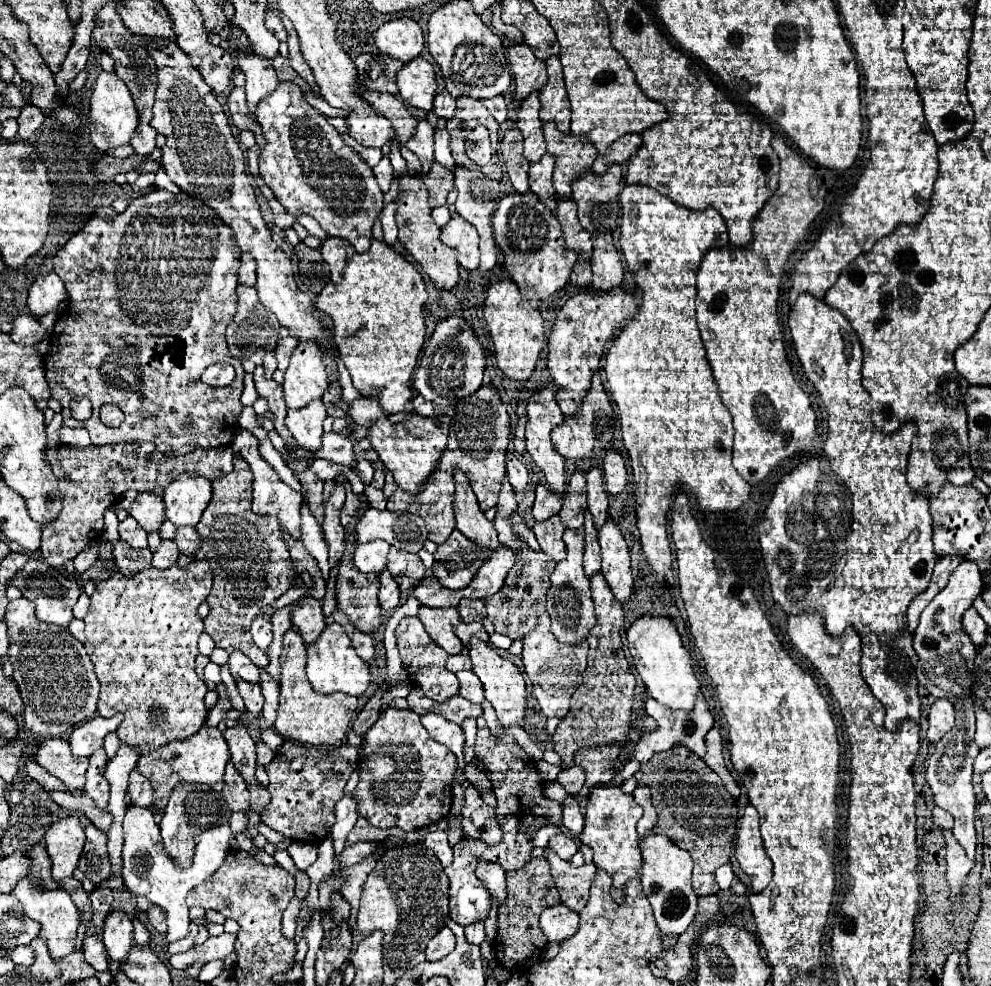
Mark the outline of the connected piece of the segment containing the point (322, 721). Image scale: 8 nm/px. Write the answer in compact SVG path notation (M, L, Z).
M290 627L284 633L284 649L280 655L280 705L278 705L278 717L274 723L276 733L280 733L284 739L302 743L302 745L340 745L346 741L348 727L356 715L358 699L346 693L332 693L332 695L320 695L312 689L308 677L306 677L306 645L298 633L298 629Z

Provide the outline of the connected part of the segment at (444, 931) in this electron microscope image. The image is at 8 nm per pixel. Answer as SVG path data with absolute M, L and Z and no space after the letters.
M442 927L436 937L426 945L426 959L428 961L438 961L442 957L446 957L456 945L456 937L448 927Z

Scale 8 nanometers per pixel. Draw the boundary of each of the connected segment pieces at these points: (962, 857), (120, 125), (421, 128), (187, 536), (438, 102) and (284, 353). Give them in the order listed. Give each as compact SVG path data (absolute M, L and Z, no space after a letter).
M948 839L946 841L946 863L948 863L946 881L948 881L950 889L952 889L952 893L956 897L960 897L962 895L964 879L970 873L970 869L972 869L974 863L966 857L964 849L960 847L960 843L956 839Z
M102 71L96 79L94 93L90 99L90 137L92 137L92 143L96 145L98 151L108 153L108 151L116 149L118 145L130 143L136 129L138 129L138 111L134 107L134 101L132 101L128 87L114 73Z
M422 119L406 147L420 159L422 171L426 173L430 169L430 163L434 161L434 127L426 119Z
M178 527L178 533L174 537L174 543L178 545L180 553L184 555L194 555L198 553L198 549L202 547L202 541L200 541L200 533L194 529L194 527Z
M442 91L436 95L434 99L434 109L432 109L438 117L444 117L444 119L450 119L454 117L454 111L456 111L456 99L448 93L448 91Z
M282 337L282 339L278 341L278 345L276 345L276 349L274 349L274 355L276 355L276 359L278 359L278 369L280 369L280 371L286 371L288 361L290 361L290 355L292 355L292 351L296 349L296 345L298 345L298 339L296 339L296 337Z

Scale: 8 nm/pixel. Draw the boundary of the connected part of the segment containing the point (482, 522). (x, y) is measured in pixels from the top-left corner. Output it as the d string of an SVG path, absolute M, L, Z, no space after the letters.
M454 469L454 483L456 483L456 495L454 495L456 527L480 547L494 551L498 547L498 533L478 507L476 495L466 475L460 469Z

